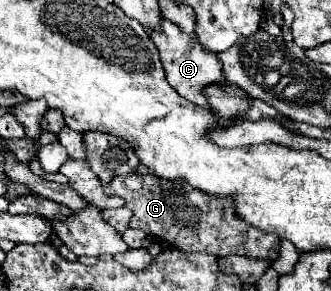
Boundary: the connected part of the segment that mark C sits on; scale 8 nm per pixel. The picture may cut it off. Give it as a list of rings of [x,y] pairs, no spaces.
[[[160,18],[160,30],[150,32],[150,38],[152,38],[152,42],[156,44],[156,48],[160,52],[160,60],[162,60],[162,66],[166,70],[166,78],[168,78],[170,86],[176,88],[180,92],[180,96],[188,98],[190,102],[208,108],[208,102],[202,96],[202,90],[208,84],[224,82],[220,60],[214,54],[204,52],[194,36],[182,32],[182,28],[174,26],[174,22],[168,22],[166,18]]]

